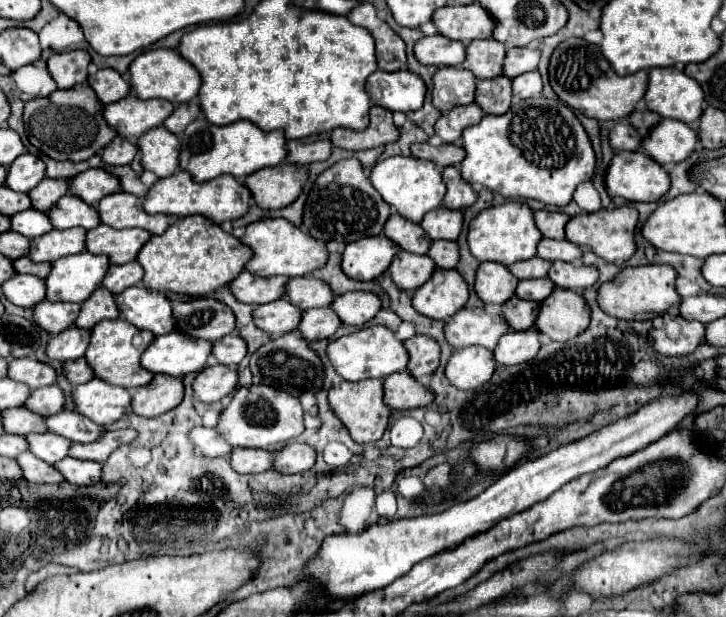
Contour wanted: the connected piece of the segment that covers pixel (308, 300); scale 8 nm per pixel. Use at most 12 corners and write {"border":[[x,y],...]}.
{"border":[[300,276],[288,282],[294,306],[330,306],[334,292],[324,280]]}

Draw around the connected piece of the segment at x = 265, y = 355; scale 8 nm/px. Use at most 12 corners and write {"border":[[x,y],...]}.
{"border":[[300,332],[258,348],[250,370],[292,396],[316,394],[324,364]]}

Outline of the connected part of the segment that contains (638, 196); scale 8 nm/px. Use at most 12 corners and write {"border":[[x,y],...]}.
{"border":[[616,152],[606,190],[654,202],[670,174],[644,152]]}

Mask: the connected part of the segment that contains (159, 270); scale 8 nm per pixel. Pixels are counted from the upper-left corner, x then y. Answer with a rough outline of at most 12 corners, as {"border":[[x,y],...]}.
{"border":[[186,216],[138,254],[150,290],[208,296],[250,248]]}

